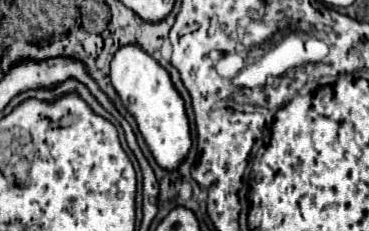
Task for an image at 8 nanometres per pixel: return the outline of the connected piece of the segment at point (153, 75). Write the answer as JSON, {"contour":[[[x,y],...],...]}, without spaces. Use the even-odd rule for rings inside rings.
{"contour":[[[125,44],[111,60],[111,84],[115,86],[127,110],[135,116],[139,132],[143,134],[157,164],[167,170],[175,170],[191,148],[191,136],[185,102],[175,90],[169,72],[137,44]]]}

